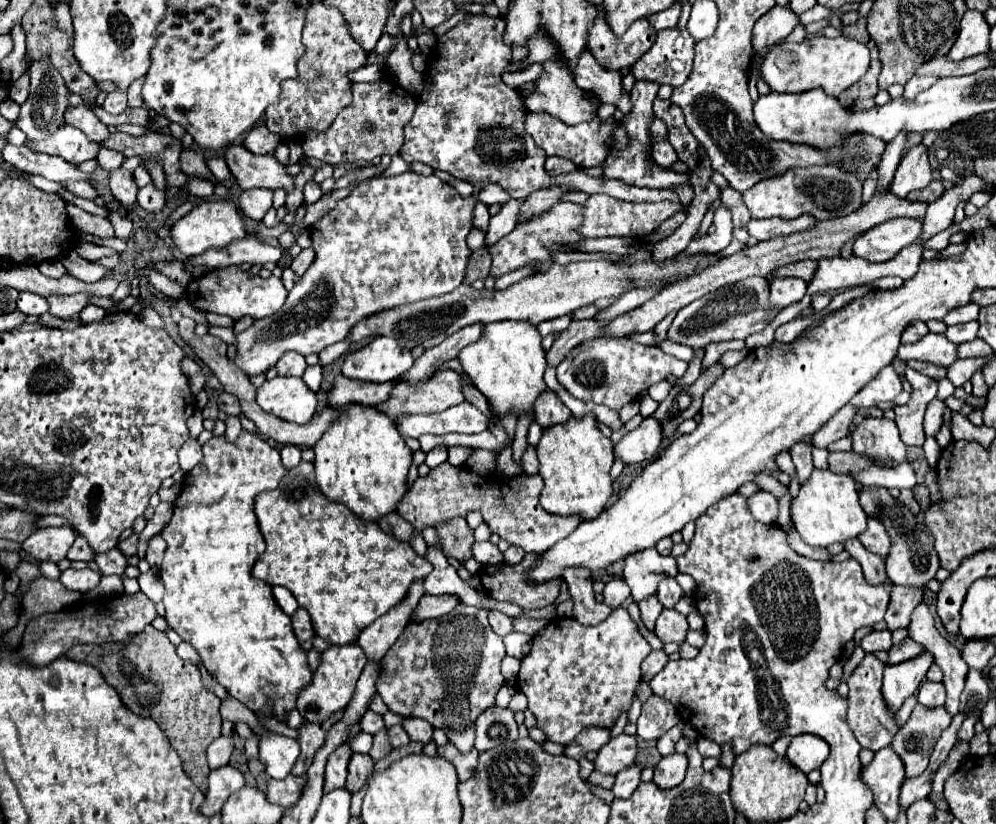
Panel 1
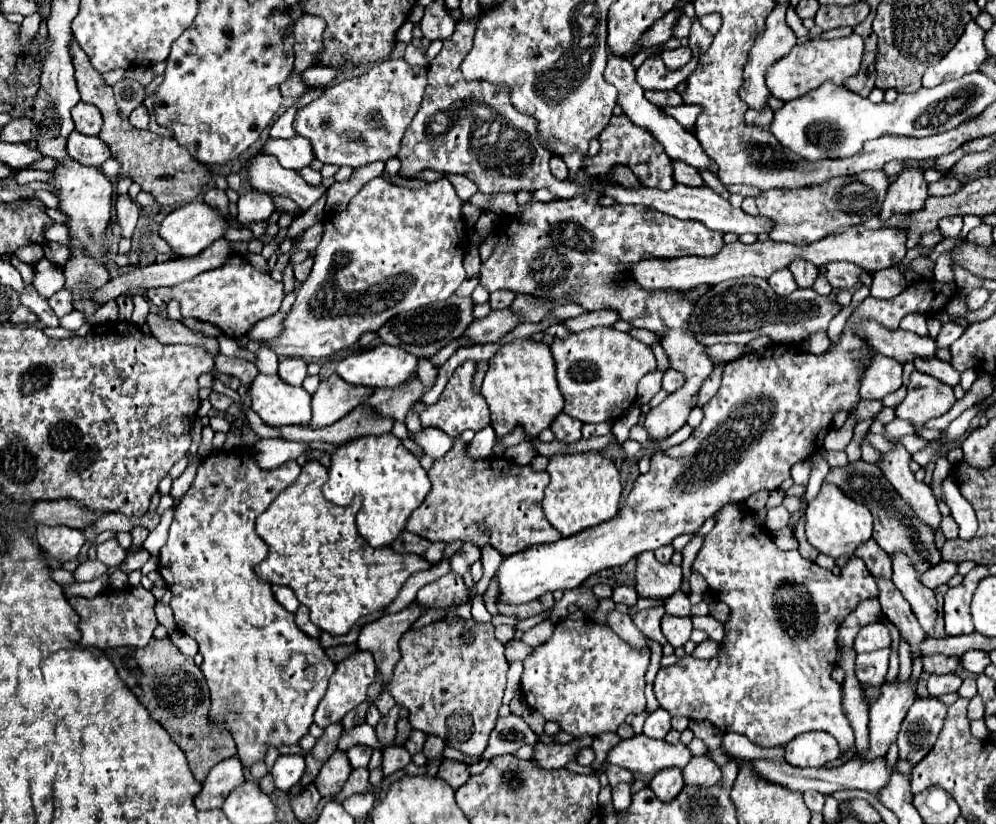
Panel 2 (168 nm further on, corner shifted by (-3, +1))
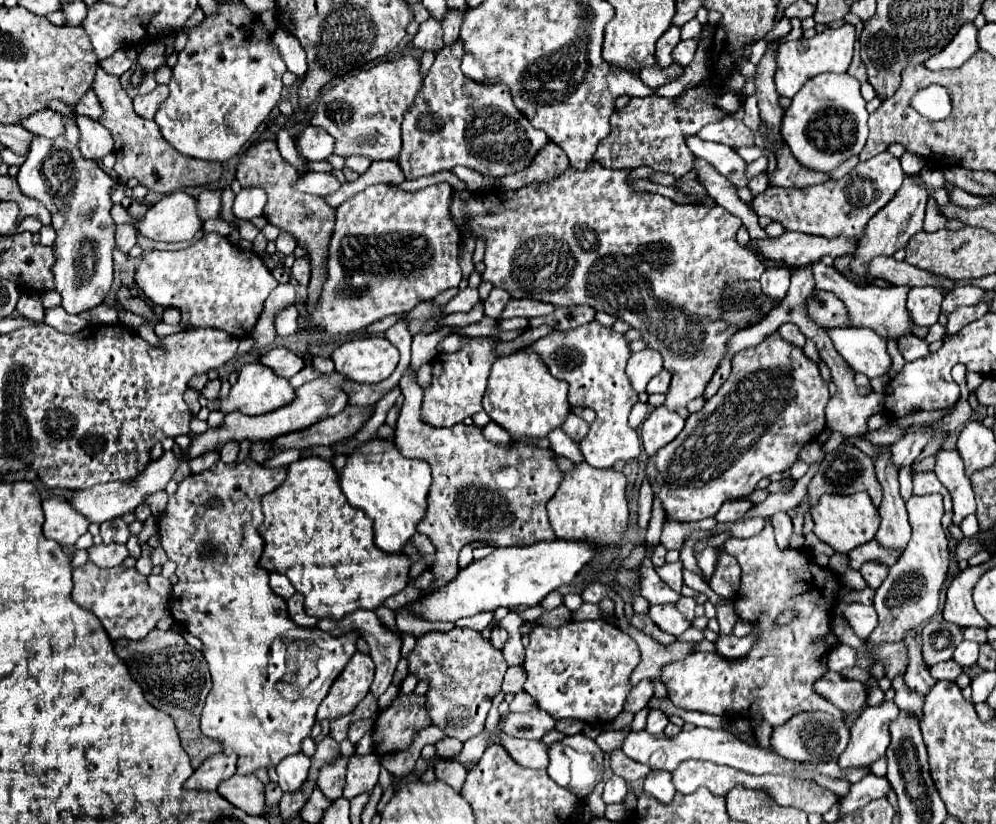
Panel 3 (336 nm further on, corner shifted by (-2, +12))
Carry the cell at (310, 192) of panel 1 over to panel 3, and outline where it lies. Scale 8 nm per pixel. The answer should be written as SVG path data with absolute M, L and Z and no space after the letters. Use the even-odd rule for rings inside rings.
M281 129L281 131L279 131L279 135L277 135L277 147L279 147L281 157L283 157L285 161L289 161L297 171L301 171L301 173L309 171L307 161L297 153L295 143L293 143L293 137L291 137L285 129Z

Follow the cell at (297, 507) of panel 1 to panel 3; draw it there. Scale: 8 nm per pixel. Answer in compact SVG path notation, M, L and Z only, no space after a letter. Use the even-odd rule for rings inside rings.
M317 455L303 457L289 465L287 479L275 491L261 497L265 521L259 525L259 533L263 535L265 549L259 565L271 573L285 575L293 583L305 597L307 615L339 621L355 609L375 609L387 597L403 591L409 583L411 559L405 553L385 553L375 545L369 519L363 511L347 503L337 479L333 465Z

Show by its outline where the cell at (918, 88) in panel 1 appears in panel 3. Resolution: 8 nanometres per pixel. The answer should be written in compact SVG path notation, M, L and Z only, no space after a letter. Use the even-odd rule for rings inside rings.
M967 23L959 29L959 33L951 39L951 43L939 51L935 57L925 61L925 67L931 71L939 69L957 69L961 67L975 51L977 51L977 27Z

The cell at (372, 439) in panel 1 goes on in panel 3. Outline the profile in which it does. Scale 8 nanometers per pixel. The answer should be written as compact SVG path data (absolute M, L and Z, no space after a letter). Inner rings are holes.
M375 437L357 445L347 455L345 467L339 471L339 485L349 505L365 511L373 521L375 545L383 551L399 553L425 515L431 467L421 459L407 459L393 441Z

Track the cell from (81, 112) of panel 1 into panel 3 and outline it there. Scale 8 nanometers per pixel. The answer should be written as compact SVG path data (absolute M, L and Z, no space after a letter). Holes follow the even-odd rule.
M89 89L81 99L79 103L75 105L75 115L85 115L85 117L93 117L93 119L99 119L101 117L101 105L95 97L95 93Z

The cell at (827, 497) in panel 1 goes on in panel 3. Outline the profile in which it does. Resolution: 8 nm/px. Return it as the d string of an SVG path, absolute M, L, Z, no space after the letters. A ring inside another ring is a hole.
M855 493L855 495L821 495L817 505L811 507L813 517L813 533L827 545L831 545L837 553L849 553L851 549L871 541L879 529L879 513L871 503L871 497L867 493Z

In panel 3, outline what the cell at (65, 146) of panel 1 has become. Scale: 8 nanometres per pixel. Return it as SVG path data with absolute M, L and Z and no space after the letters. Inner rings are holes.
M77 117L79 125L79 151L85 159L103 159L105 155L113 153L113 137L111 133L99 123L89 117Z

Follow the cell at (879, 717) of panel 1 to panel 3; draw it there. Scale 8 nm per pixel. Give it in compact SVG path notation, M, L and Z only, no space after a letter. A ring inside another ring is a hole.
M911 495L909 501L905 501L905 505L909 513L909 523L913 527L913 535L903 557L889 569L887 579L877 589L873 605L879 615L879 625L867 637L867 645L871 645L871 649L883 643L901 641L909 629L919 627L937 611L939 589L949 567L947 537L941 525L941 517L945 513L941 495Z

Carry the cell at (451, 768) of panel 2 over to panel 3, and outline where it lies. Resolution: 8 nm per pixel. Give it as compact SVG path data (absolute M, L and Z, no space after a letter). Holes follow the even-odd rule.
M439 761L435 765L435 775L443 781L447 781L453 789L461 789L463 781L465 781L465 775L467 775L467 769L461 765L461 763L455 763L455 761Z

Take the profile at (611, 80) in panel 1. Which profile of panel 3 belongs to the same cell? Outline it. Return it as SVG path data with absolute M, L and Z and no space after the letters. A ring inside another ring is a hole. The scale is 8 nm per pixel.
M697 135L687 137L685 143L687 143L687 147L691 149L691 153L695 157L701 157L707 163L711 163L733 185L747 187L747 181L743 179L743 173L745 173L747 163L731 147L725 147L725 145L719 145L719 143L701 141Z

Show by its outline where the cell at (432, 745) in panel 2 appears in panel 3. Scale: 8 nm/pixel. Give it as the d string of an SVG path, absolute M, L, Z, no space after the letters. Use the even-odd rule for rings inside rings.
M443 737L441 741L437 741L435 743L435 749L437 749L437 755L441 755L441 757L453 757L455 753L459 753L461 751L461 747L463 747L463 743L461 741L457 741L457 739L451 739L451 737Z

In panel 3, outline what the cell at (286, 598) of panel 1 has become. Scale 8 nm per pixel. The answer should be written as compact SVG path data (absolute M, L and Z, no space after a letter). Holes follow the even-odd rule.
M271 573L271 589L273 589L279 597L283 597L283 599L289 599L289 597L295 593L295 589L293 589L293 585L287 581L287 577L281 577L279 573Z

